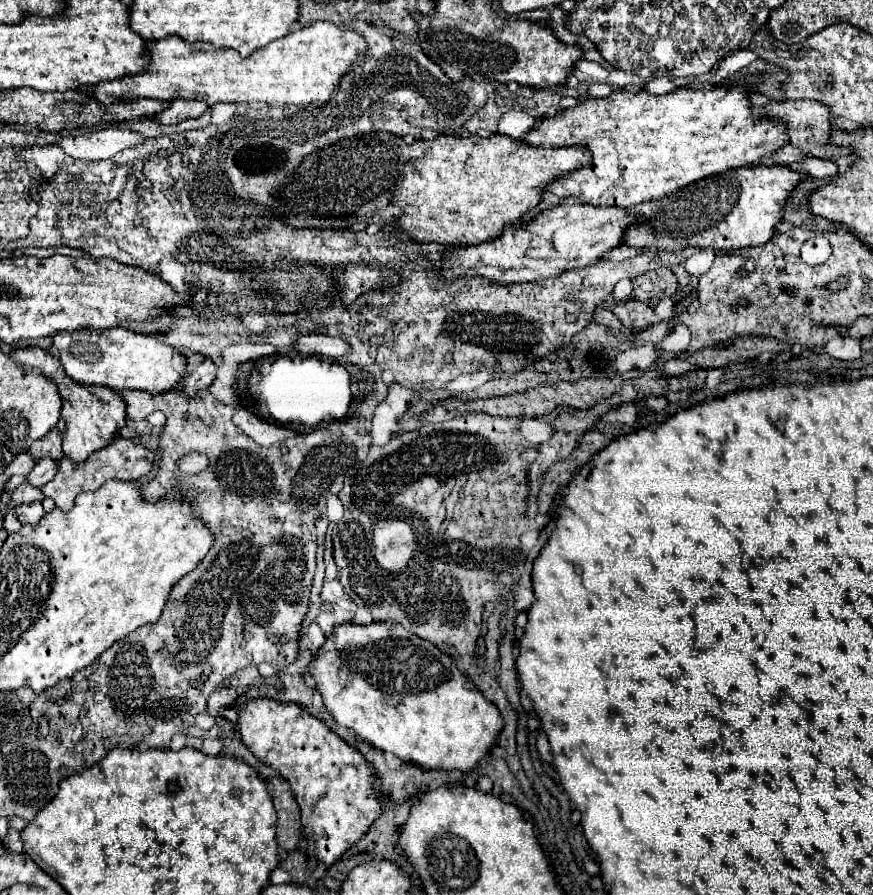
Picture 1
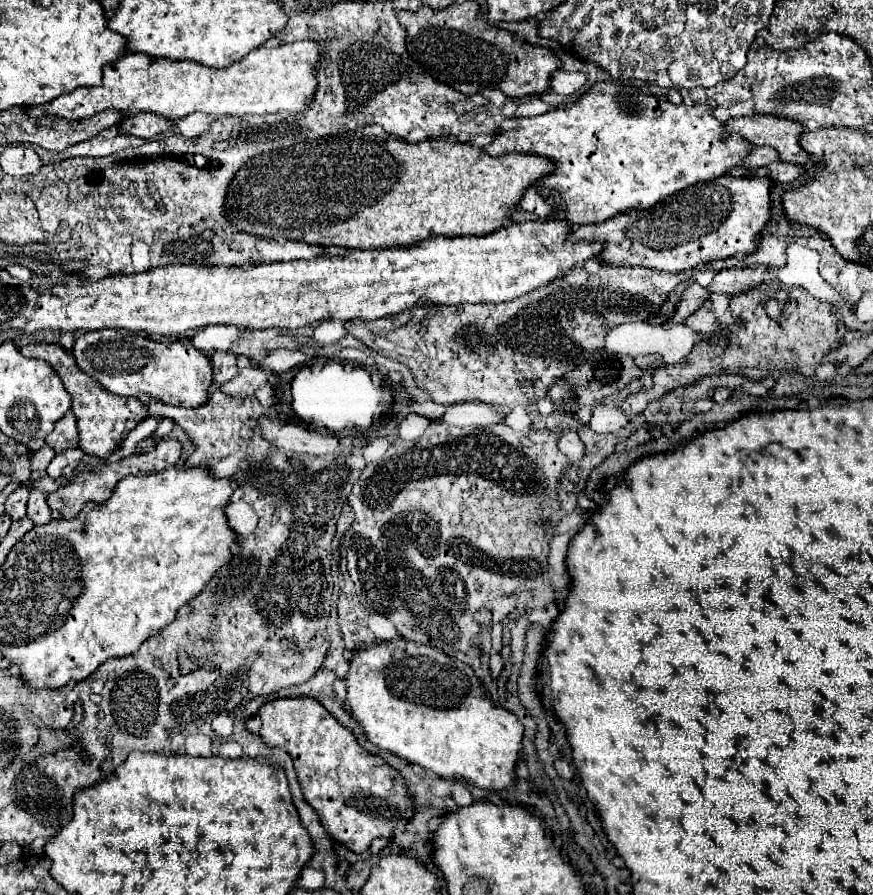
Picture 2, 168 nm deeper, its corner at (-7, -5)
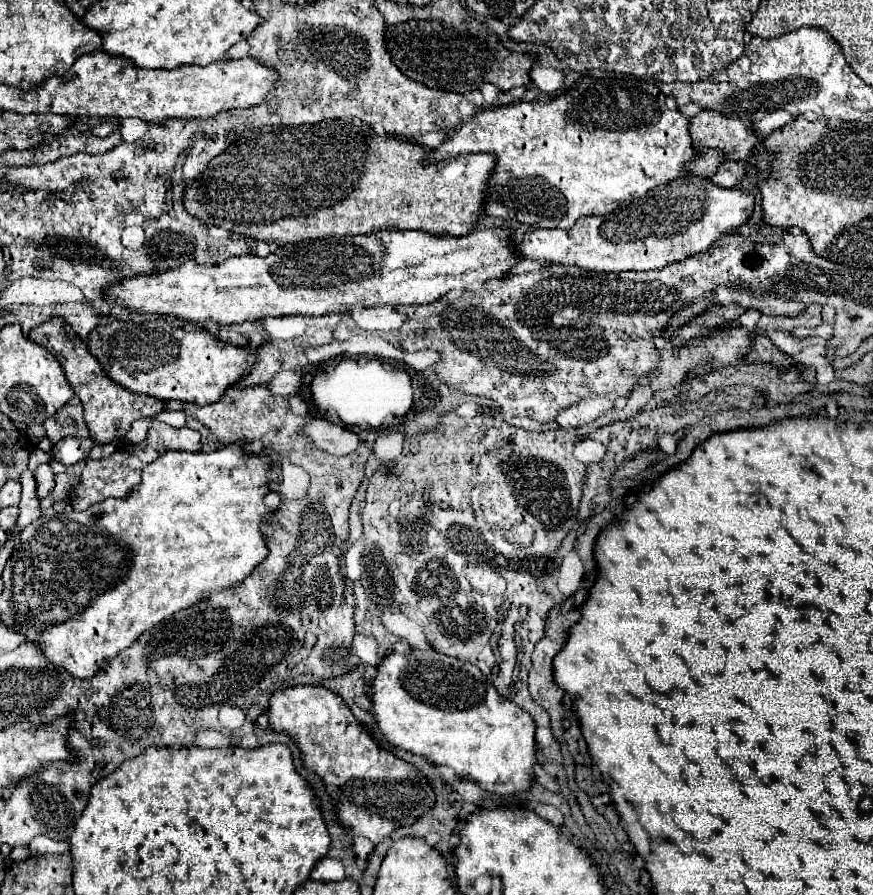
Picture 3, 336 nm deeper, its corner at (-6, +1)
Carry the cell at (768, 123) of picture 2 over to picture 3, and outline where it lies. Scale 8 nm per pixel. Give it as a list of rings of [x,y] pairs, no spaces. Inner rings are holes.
[[[700,111],[690,119],[690,137],[694,149],[712,147],[732,161],[748,161],[758,141],[750,123],[726,119],[714,111]]]

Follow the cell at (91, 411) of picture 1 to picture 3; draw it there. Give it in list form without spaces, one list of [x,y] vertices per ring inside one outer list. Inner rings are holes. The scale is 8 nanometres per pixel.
[[[52,317],[46,323],[34,327],[28,337],[46,347],[56,359],[58,363],[64,367],[66,371],[66,379],[70,381],[72,389],[76,391],[76,395],[80,397],[82,405],[84,405],[84,419],[88,423],[90,429],[90,437],[96,443],[110,443],[114,439],[120,439],[126,435],[126,431],[130,429],[132,421],[138,419],[148,419],[148,417],[156,417],[158,413],[166,411],[166,403],[158,401],[158,399],[150,399],[146,395],[134,395],[130,391],[126,391],[124,387],[120,387],[114,379],[110,379],[106,375],[106,371],[102,369],[102,365],[98,363],[98,359],[88,351],[86,341],[82,341],[72,327],[68,327],[68,323],[60,317]]]

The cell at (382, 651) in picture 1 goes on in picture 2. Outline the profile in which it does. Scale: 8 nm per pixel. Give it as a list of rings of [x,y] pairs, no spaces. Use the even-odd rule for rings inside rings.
[[[375,641],[353,651],[343,681],[351,717],[379,749],[435,771],[443,779],[469,781],[479,789],[505,789],[513,783],[523,725],[487,697],[469,665],[423,643]]]

